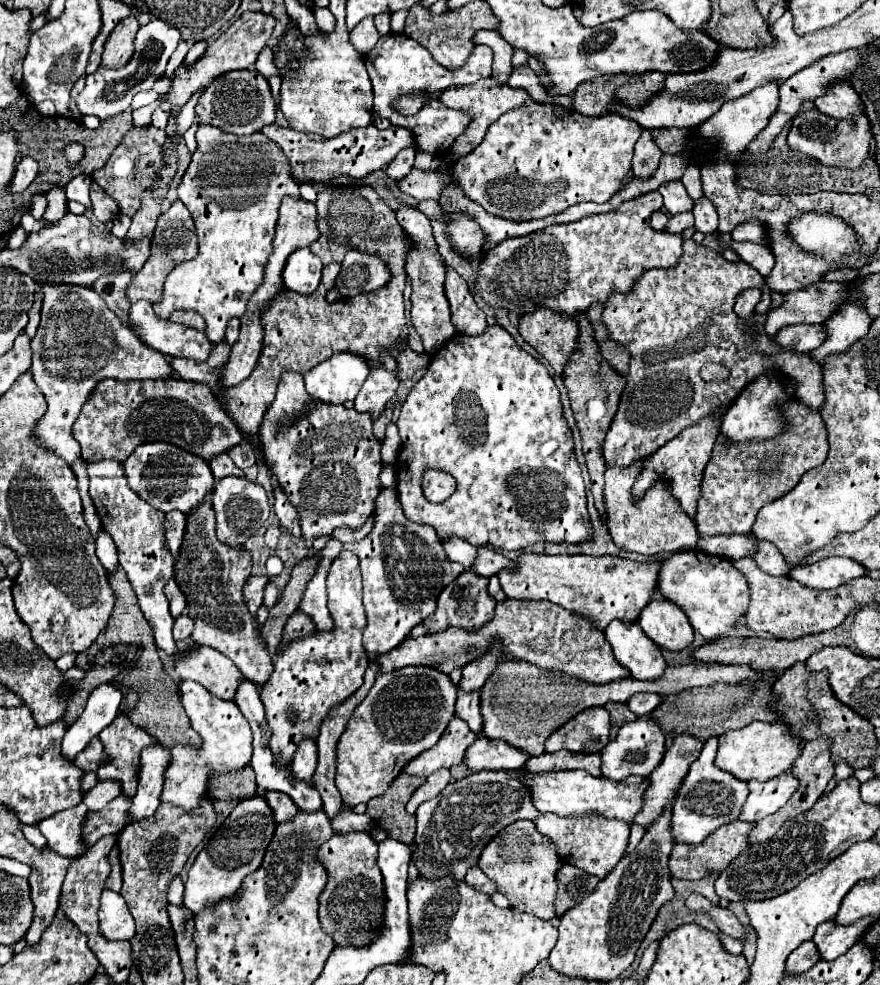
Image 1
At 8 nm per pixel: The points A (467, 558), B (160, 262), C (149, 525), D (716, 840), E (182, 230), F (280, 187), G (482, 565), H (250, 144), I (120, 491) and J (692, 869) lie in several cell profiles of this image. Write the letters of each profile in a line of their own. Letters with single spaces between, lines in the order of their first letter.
A
B E
C I
D J
F H
G

